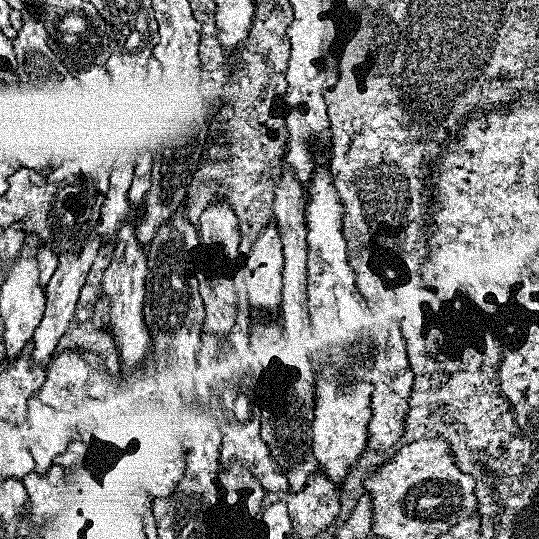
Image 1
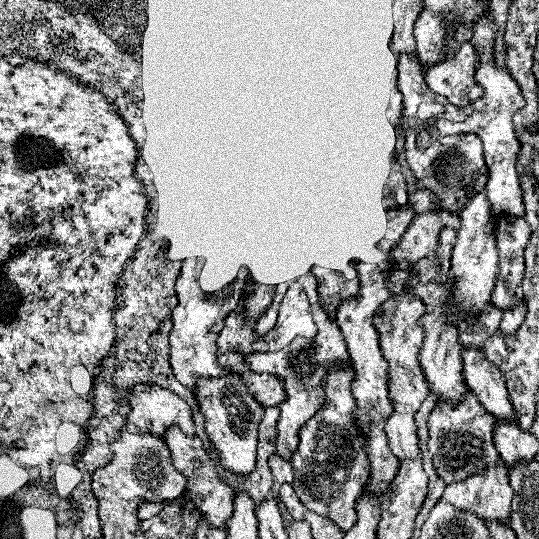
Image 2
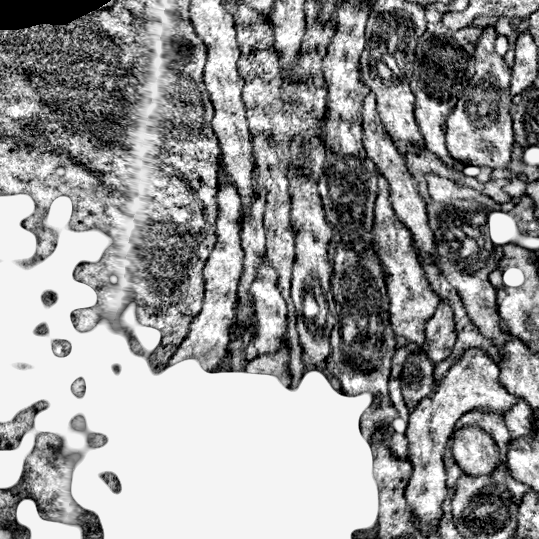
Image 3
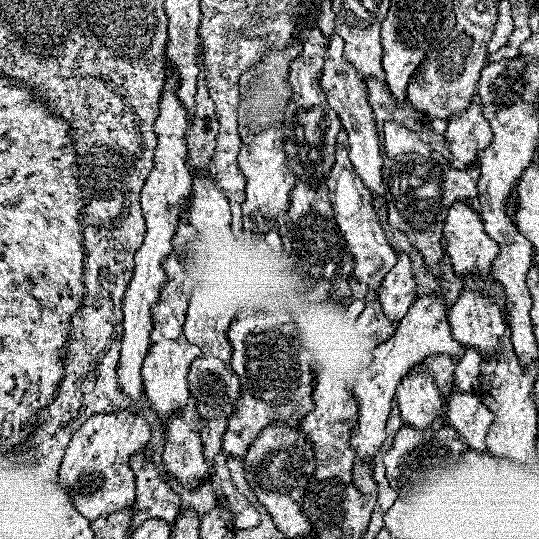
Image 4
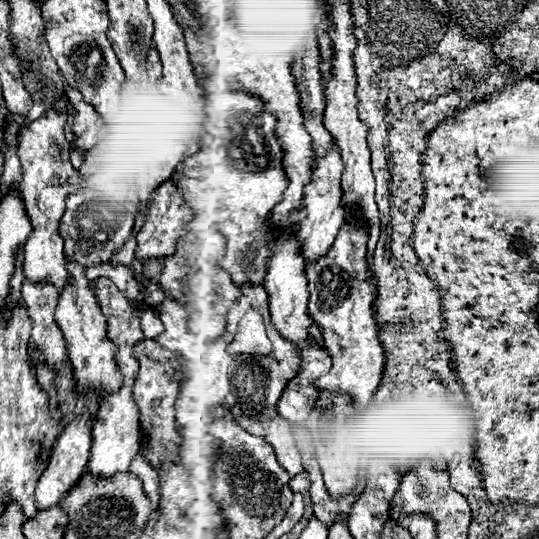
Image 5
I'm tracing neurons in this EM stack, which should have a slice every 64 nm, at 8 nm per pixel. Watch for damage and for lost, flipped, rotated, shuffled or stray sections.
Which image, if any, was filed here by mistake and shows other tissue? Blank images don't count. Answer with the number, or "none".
none

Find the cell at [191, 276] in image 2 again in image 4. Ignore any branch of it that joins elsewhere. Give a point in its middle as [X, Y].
[164, 370]

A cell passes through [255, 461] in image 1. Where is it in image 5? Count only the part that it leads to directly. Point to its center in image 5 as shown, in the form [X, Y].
[248, 386]

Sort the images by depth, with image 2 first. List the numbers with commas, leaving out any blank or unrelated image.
2, 5, 4, 3, 1

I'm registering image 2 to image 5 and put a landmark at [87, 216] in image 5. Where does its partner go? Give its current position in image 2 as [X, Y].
[458, 161]

